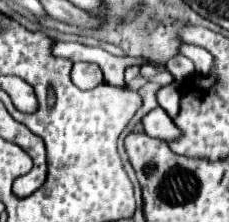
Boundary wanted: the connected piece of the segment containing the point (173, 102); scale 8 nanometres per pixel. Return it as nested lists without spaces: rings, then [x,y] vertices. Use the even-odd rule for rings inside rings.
[[[173,83],[173,85],[167,85],[167,87],[161,87],[159,93],[157,93],[159,106],[165,109],[172,119],[179,113],[180,95],[180,86],[175,85],[175,83]]]

